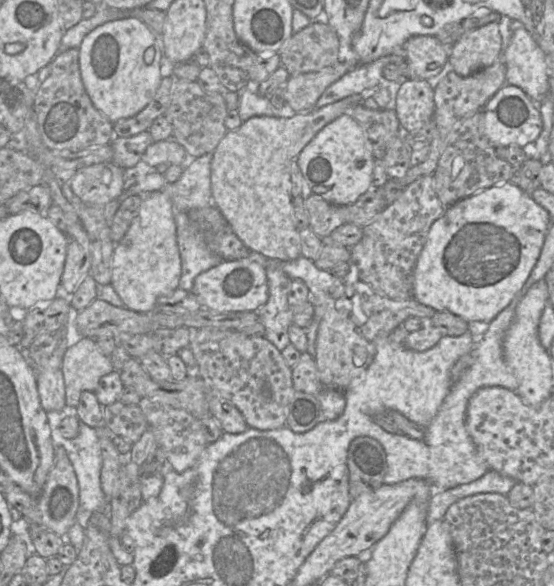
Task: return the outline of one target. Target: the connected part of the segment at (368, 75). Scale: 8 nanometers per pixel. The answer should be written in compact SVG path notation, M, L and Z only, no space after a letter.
M389 54L370 63L359 63L328 86L314 107L323 107L352 94L358 94L362 98L372 97L370 92L383 83L383 68L387 64L400 63L405 59L405 56Z

